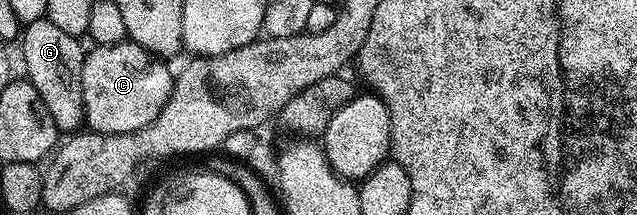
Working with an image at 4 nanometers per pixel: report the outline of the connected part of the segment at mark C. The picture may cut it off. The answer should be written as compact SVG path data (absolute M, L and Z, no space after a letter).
M129 39L114 46L95 45L85 55L82 66L82 102L87 127L113 136L136 132L152 124L172 93L174 72L164 64L167 63L163 59L154 58L151 52Z

